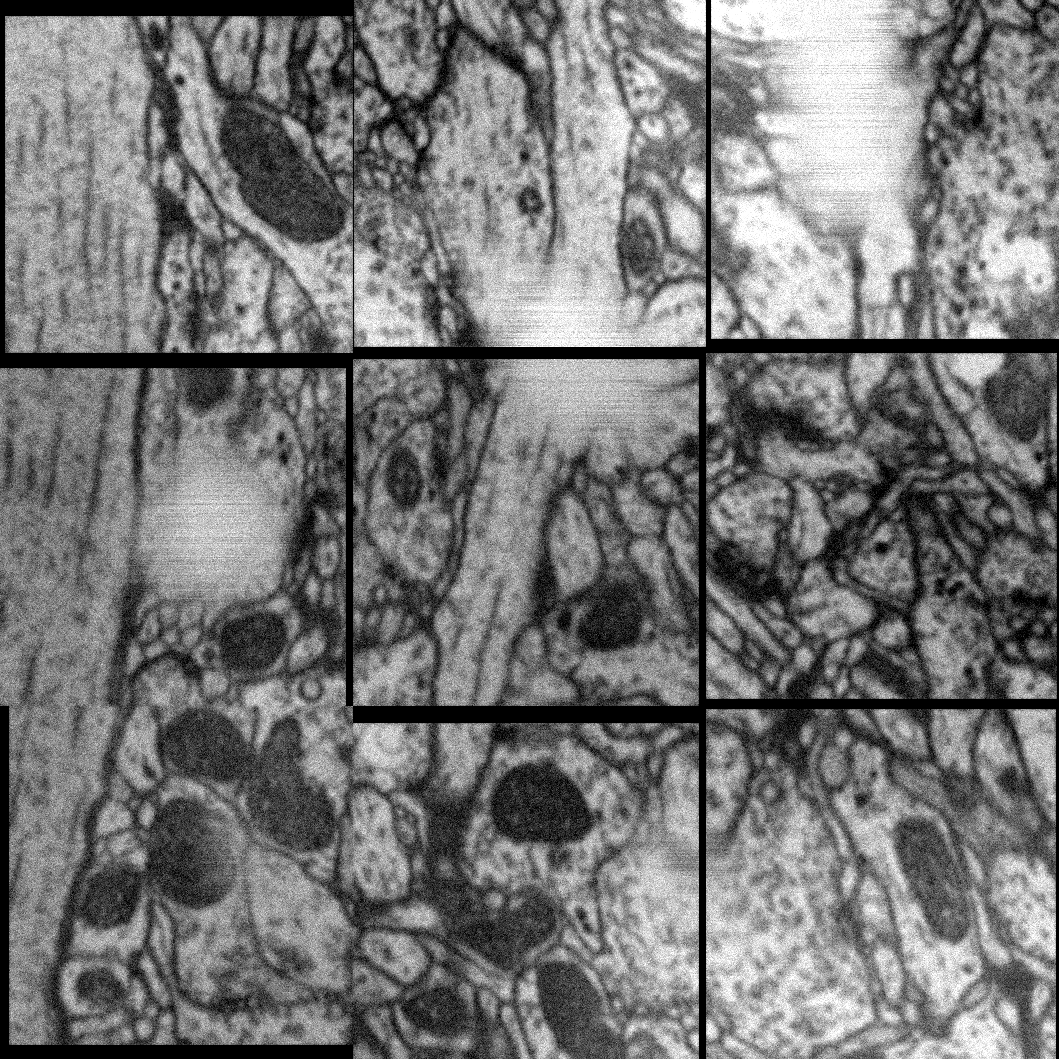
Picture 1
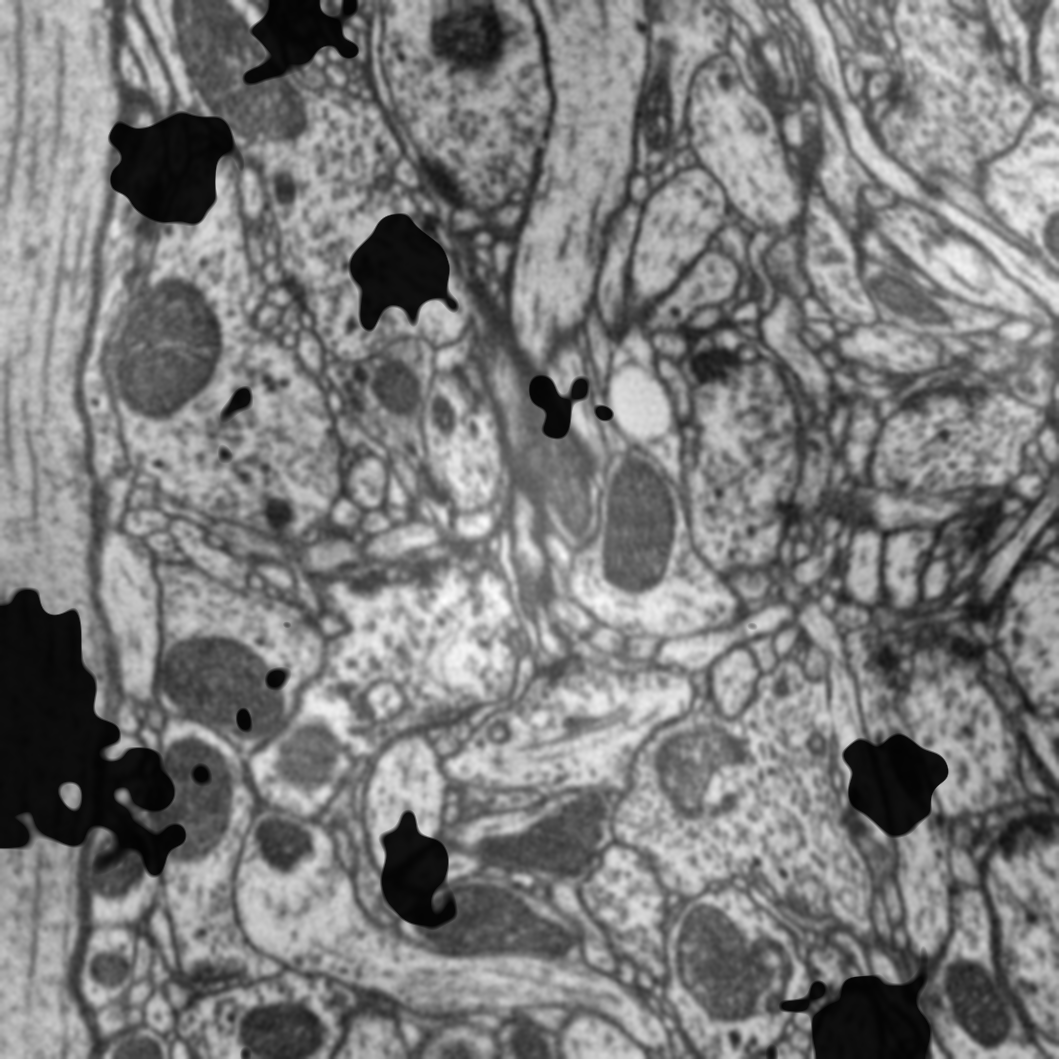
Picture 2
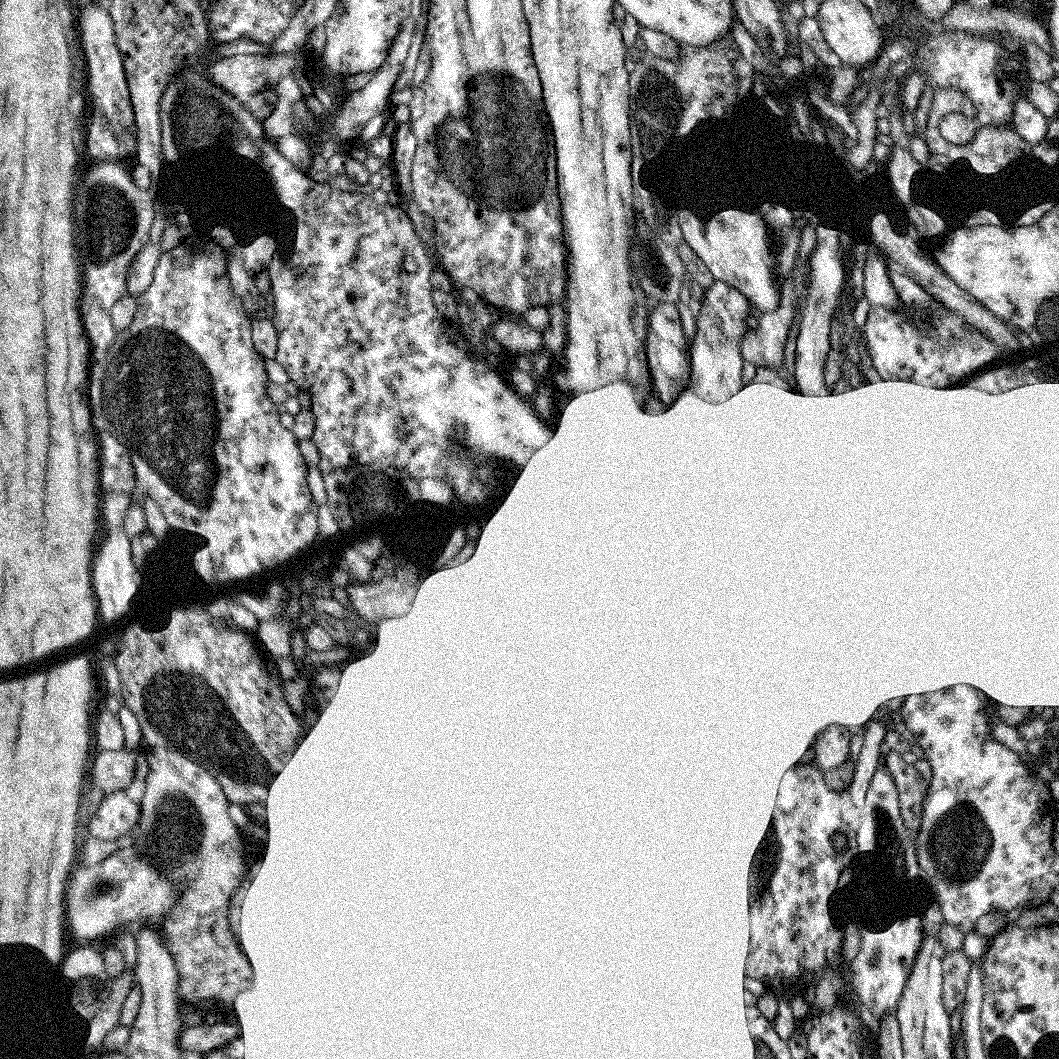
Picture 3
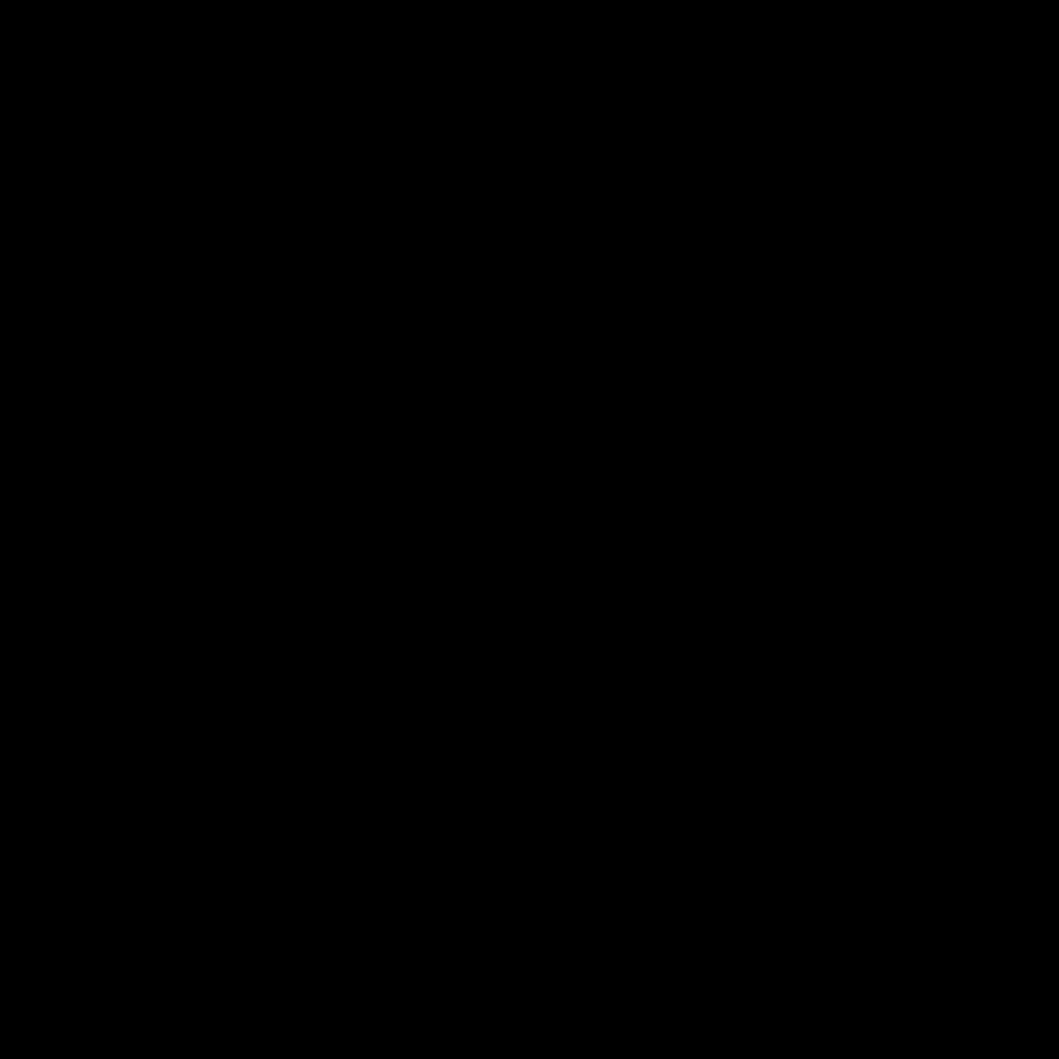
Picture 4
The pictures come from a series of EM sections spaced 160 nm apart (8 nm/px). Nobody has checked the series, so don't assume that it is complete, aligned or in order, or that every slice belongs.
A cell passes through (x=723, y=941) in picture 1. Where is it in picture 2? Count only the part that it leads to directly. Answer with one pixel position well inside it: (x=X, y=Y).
(x=790, y=826)

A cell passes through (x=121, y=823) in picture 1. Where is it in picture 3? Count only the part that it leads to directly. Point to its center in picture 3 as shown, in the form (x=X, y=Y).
(x=113, y=773)

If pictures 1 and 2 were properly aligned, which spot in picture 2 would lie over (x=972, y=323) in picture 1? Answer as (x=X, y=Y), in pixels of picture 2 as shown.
(x=933, y=230)

